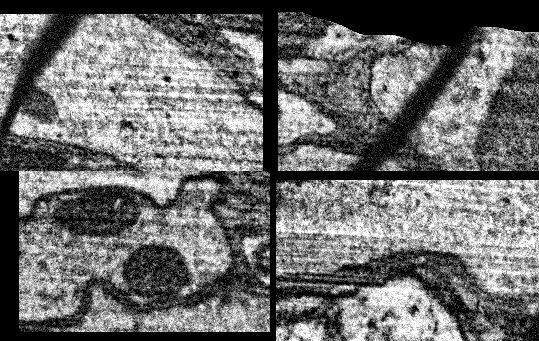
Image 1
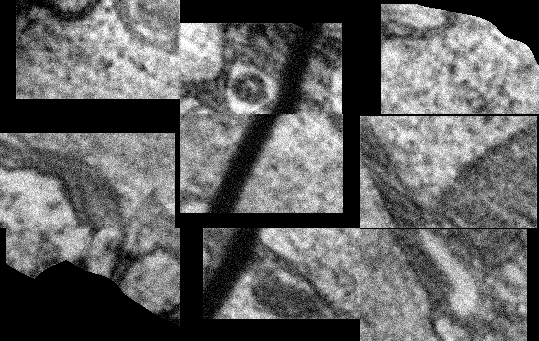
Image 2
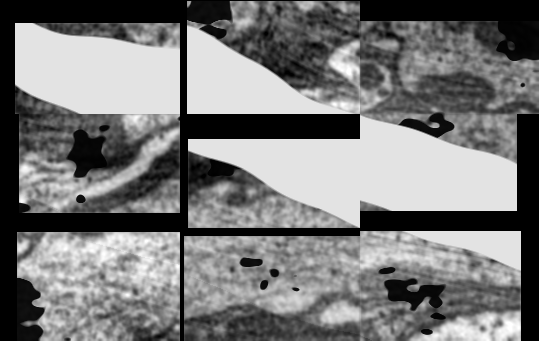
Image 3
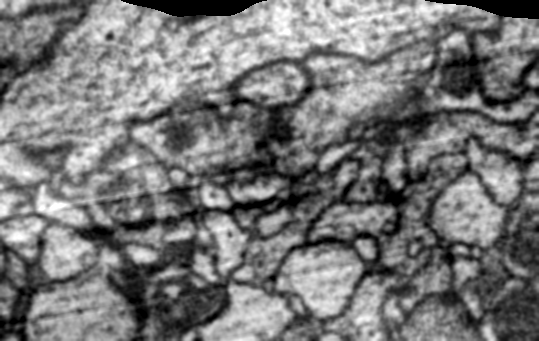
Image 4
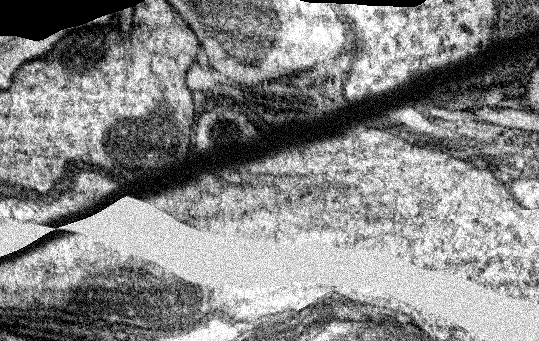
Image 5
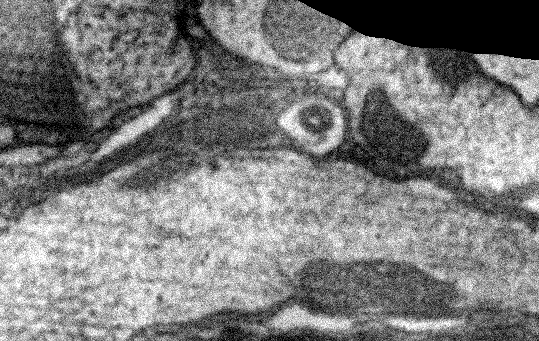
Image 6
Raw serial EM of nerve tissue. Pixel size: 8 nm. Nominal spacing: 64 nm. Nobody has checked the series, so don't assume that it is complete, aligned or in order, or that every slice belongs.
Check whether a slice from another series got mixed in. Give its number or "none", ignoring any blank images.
4

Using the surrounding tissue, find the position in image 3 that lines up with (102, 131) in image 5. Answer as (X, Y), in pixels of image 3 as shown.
(485, 84)

